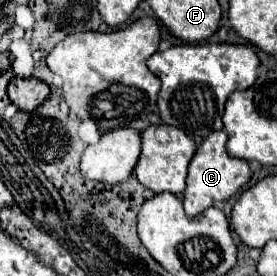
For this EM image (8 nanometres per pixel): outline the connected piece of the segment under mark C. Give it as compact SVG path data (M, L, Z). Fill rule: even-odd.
M223 130L211 132L201 142L201 146L197 148L193 160L189 162L187 188L183 192L183 206L185 206L187 216L191 216L191 218L197 216L197 214L201 214L209 206L215 206L217 202L225 202L227 198L231 198L233 194L237 194L249 182L249 178L251 178L249 164L245 160L227 156L225 142L227 142L227 134Z

